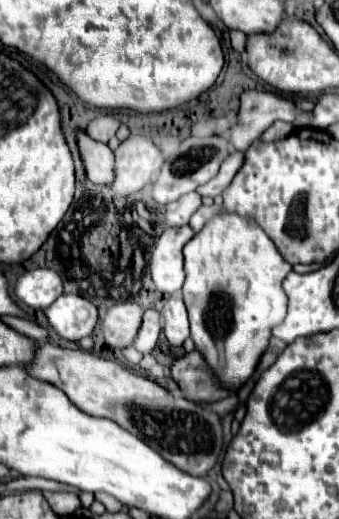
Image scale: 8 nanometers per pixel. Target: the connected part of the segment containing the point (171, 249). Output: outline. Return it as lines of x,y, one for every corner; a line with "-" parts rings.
185,224
179,228
167,228
149,252
149,270
153,284
163,294
179,292
185,280
181,248
193,238
193,230

